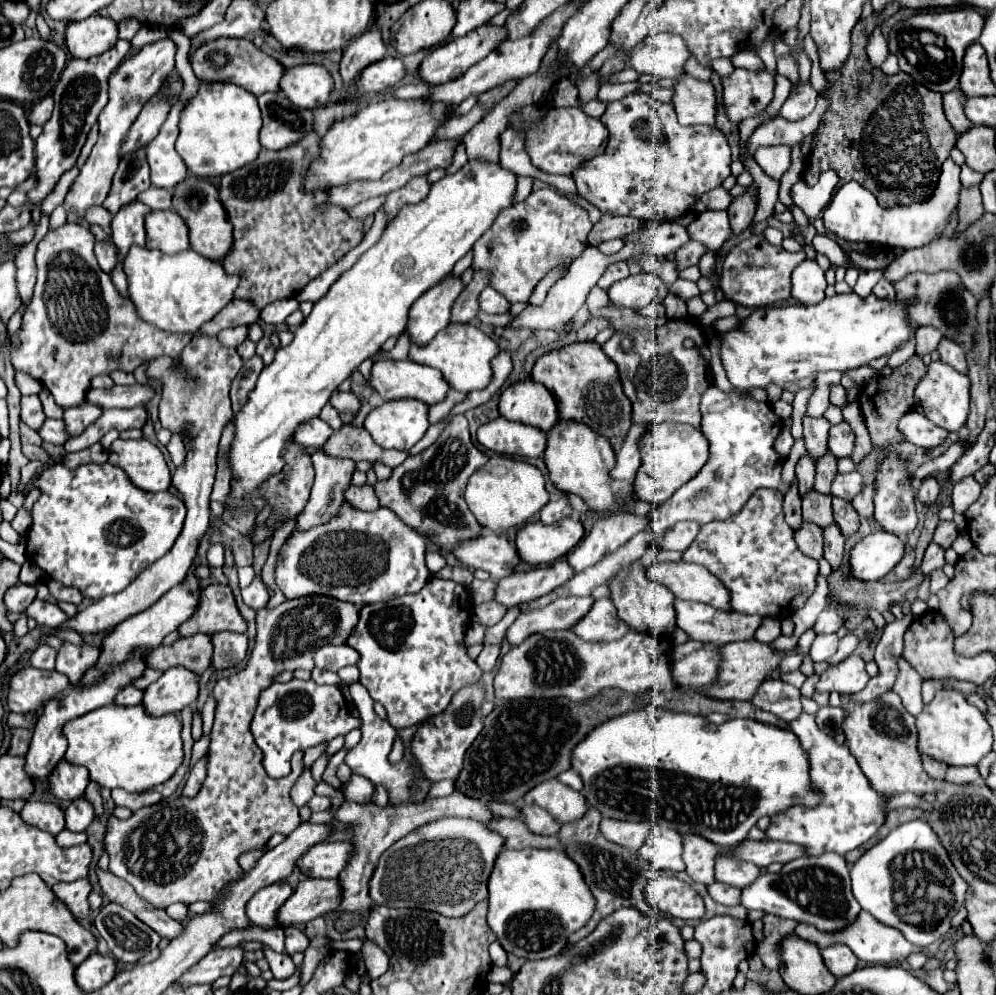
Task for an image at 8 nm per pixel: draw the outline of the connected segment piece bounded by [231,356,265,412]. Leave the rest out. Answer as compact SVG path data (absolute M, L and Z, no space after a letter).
M253 356L243 362L241 372L237 374L237 378L231 384L231 402L233 402L235 412L239 412L241 406L247 402L247 394L255 388L255 382L257 382L263 366L265 364L259 356Z

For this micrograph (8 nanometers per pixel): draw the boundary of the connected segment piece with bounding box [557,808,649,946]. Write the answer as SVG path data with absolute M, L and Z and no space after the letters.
M589 808L589 812L585 814L583 820L575 822L575 824L565 824L561 826L557 838L561 840L561 846L565 850L565 854L579 866L585 884L591 888L597 904L595 904L595 912L591 916L591 920L585 924L585 928L573 932L573 936L569 936L569 944L573 946L577 940L581 940L585 934L589 934L603 916L609 916L609 912L621 908L621 906L633 906L641 912L641 906L645 904L645 884L649 882L647 876L647 866L639 866L639 860L635 858L633 852L629 852L627 848L621 848L609 840L605 840L605 836L599 832L599 822L601 822L601 812Z

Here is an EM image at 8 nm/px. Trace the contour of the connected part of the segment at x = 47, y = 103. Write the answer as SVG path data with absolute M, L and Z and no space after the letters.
M47 96L45 100L39 100L39 102L33 106L33 110L29 112L27 120L29 120L29 124L39 124L39 126L43 126L43 124L49 120L51 112L53 112L53 98Z

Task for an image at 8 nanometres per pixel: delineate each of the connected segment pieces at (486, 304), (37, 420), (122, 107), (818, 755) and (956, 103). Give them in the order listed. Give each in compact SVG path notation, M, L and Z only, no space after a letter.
M485 288L479 294L479 308L487 314L503 314L503 312L507 312L509 302L499 292L495 292L493 288Z
M23 396L21 398L21 420L31 426L33 430L39 430L45 422L45 412L39 402L39 396Z
M169 38L159 40L155 44L141 48L139 52L131 52L127 56L127 60L113 72L113 76L109 78L109 104L103 108L103 112L99 116L99 140L93 146L87 162L83 164L77 180L73 182L71 192L65 198L67 212L71 208L75 208L83 216L85 208L89 208L93 204L101 204L105 200L105 196L109 194L109 188L111 188L113 174L119 164L121 144L123 144L133 120L139 116L141 108L145 106L145 102L151 100L153 94L157 94L165 76L169 72L173 72L175 54L177 54L177 46L173 40L169 40Z
M803 712L797 720L789 723L789 727L797 734L801 746L809 752L811 780L821 794L821 804L815 808L793 806L773 816L771 826L765 834L771 840L795 842L805 846L809 856L817 856L823 852L837 852L843 856L867 842L879 830L887 816L885 802L889 800L889 796L879 794L871 788L857 760L849 754L849 748L839 746L831 736L825 736L825 732L817 728L815 714Z
M957 88L957 90L953 90L953 92L947 92L947 94L943 94L943 108L945 108L945 116L947 116L947 120L951 122L951 126L955 128L955 132L957 134L961 134L961 132L967 132L971 126L973 126L973 122L965 116L965 94Z

